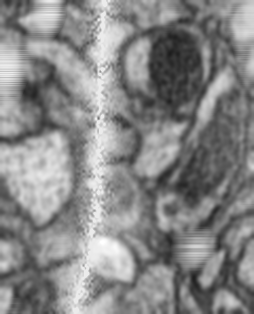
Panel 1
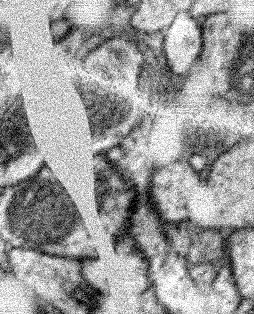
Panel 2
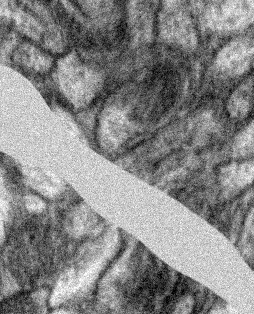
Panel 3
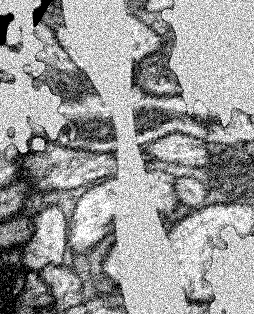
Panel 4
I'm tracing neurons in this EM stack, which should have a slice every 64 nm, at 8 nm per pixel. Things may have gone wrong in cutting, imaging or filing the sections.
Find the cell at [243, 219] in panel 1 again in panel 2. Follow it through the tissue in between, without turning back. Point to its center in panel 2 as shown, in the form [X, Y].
[57, 28]

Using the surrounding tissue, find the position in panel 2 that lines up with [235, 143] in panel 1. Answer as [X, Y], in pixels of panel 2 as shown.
[10, 122]

